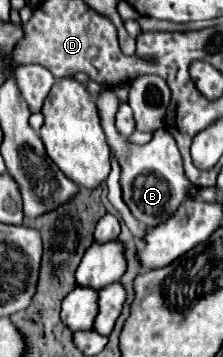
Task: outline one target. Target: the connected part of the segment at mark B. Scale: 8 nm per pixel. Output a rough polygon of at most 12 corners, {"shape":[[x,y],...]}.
{"shape":[[100,91],[96,109],[122,167],[130,213],[166,221],[194,187],[174,137],[154,131],[144,147],[114,127],[120,99]]}

